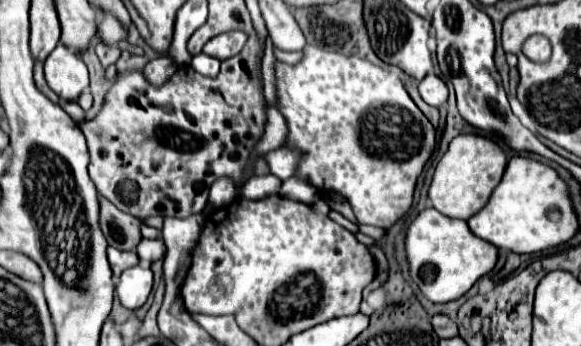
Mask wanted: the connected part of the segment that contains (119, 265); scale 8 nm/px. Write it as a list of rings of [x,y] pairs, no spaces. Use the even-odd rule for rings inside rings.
[[[109,248],[107,254],[109,254],[109,262],[111,262],[111,268],[113,268],[113,278],[115,280],[119,280],[123,270],[139,264],[139,256],[135,252],[121,252],[117,248]]]

